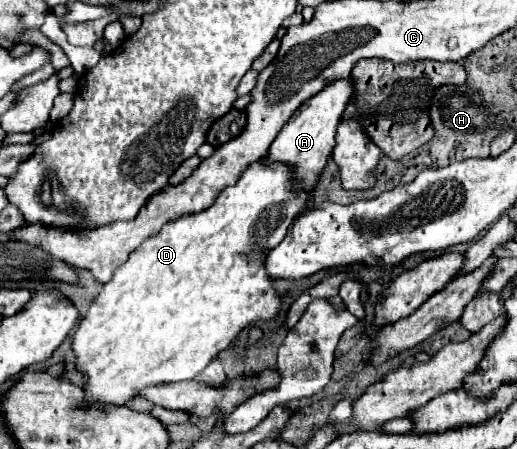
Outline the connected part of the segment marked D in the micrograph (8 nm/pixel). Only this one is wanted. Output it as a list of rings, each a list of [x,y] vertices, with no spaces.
[[[266,158],[258,160],[256,164],[250,164],[242,174],[240,180],[234,186],[222,188],[220,194],[216,196],[216,200],[212,202],[212,206],[208,206],[202,212],[196,214],[184,214],[178,216],[176,220],[170,220],[168,224],[164,224],[164,228],[156,234],[150,236],[148,240],[144,240],[132,254],[130,258],[116,270],[114,278],[110,282],[104,284],[102,292],[96,296],[96,300],[92,302],[88,314],[84,316],[84,320],[80,322],[76,334],[74,334],[74,354],[76,354],[76,368],[82,370],[86,374],[86,402],[88,404],[126,404],[130,398],[134,398],[138,394],[138,390],[152,386],[152,384],[162,384],[162,382],[182,382],[182,380],[192,380],[198,372],[202,372],[208,362],[220,352],[224,350],[242,328],[248,328],[260,320],[270,320],[278,314],[280,310],[280,298],[274,292],[272,280],[264,270],[264,258],[266,254],[278,246],[282,242],[282,238],[286,236],[290,224],[294,222],[294,218],[306,210],[308,206],[312,206],[312,192],[304,190],[304,186],[300,184],[296,170],[290,168],[290,164],[280,164],[280,162],[266,162]]]

